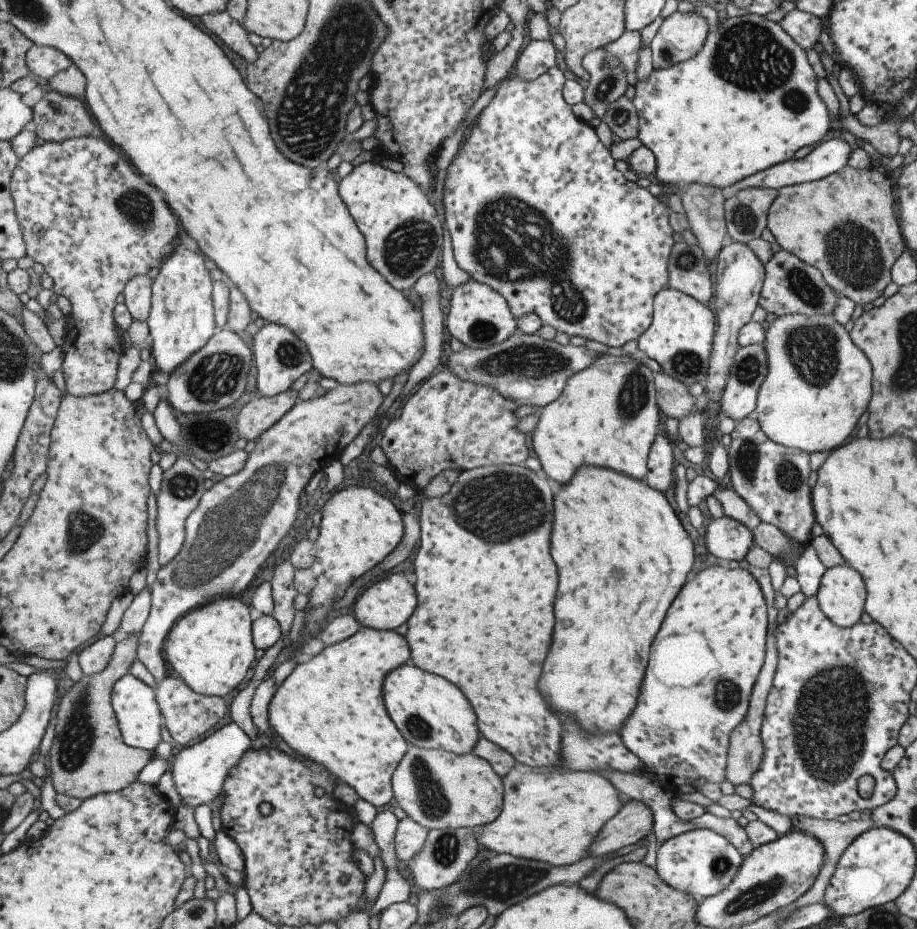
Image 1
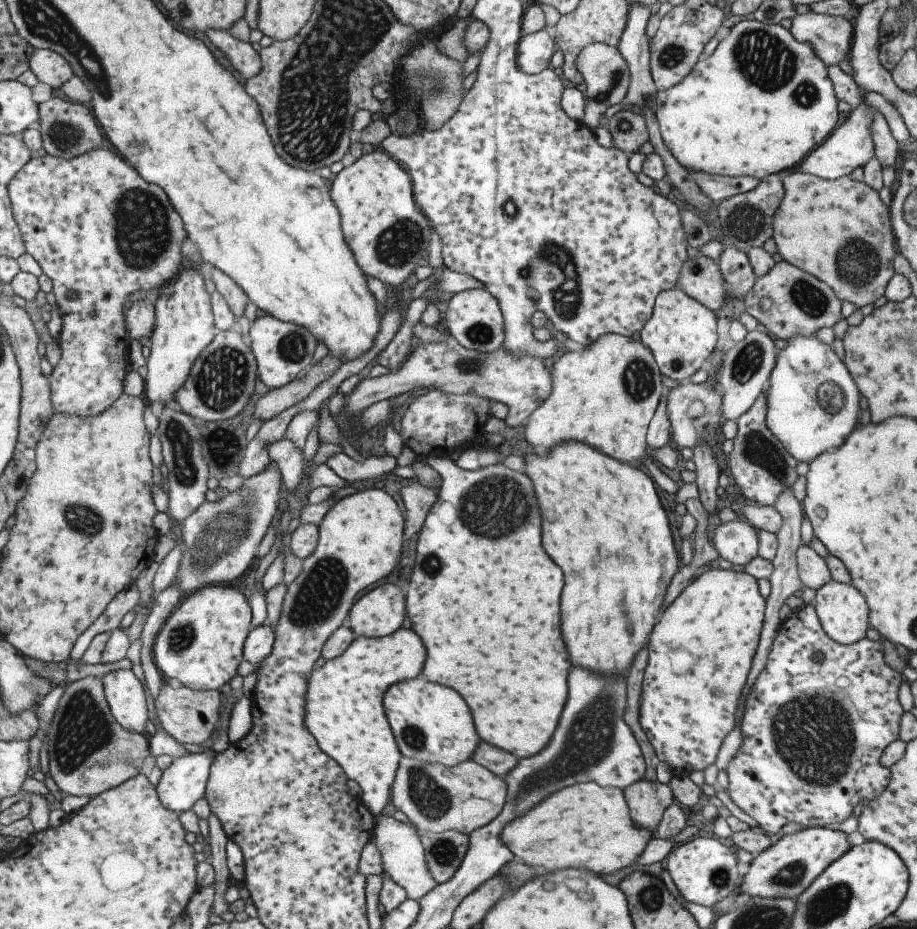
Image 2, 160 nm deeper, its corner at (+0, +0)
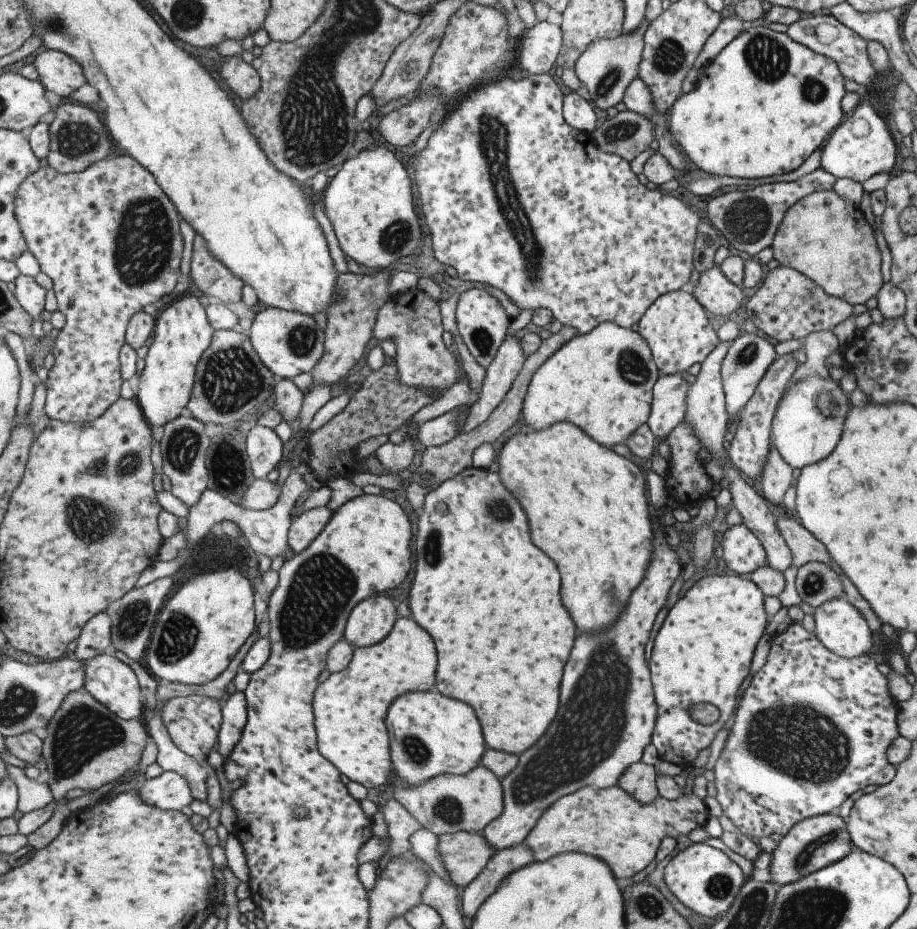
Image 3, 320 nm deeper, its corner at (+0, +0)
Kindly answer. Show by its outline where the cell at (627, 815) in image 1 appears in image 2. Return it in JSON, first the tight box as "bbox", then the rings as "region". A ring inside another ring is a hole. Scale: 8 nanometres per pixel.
{"bbox":[622,779,674,836],"region":[[[639,779],[622,789],[622,795],[636,827],[649,829],[652,836],[656,836],[659,817],[674,802],[669,787],[658,781]]]}

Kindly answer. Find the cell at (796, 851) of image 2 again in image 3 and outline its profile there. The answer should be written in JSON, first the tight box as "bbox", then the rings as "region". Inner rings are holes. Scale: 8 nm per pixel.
{"bbox":[770,811,852,887],"region":[[[837,811],[823,813],[796,822],[776,843],[770,853],[770,880],[777,887],[796,881],[820,868],[841,860],[851,850],[852,840]]]}

